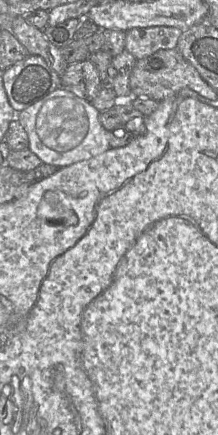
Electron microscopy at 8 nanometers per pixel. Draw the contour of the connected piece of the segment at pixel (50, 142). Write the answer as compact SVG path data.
M62 87L45 96L37 103L17 114L17 120L25 129L29 139L29 150L38 156L42 163L63 168L89 160L110 149L109 132L100 123L100 112L88 101L79 98Z

